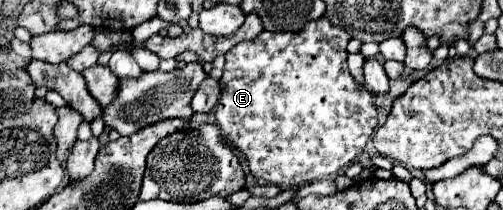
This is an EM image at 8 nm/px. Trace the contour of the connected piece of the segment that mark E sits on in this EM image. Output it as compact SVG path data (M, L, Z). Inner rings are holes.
M327 17L309 21L297 33L263 31L251 41L235 45L227 55L221 77L221 99L215 107L215 123L237 153L243 155L249 171L281 189L295 189L327 179L347 167L363 153L365 143L377 127L375 99L359 85L347 67L349 33L333 27Z

